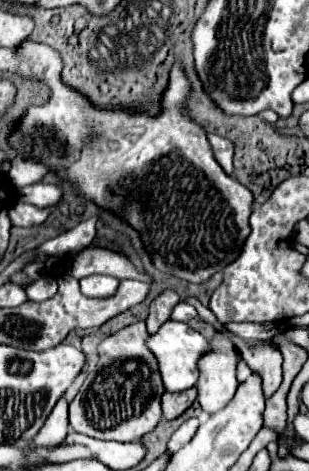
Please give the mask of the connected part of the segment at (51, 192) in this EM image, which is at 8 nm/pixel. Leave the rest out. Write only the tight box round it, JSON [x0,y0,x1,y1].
[18,183,62,208]

